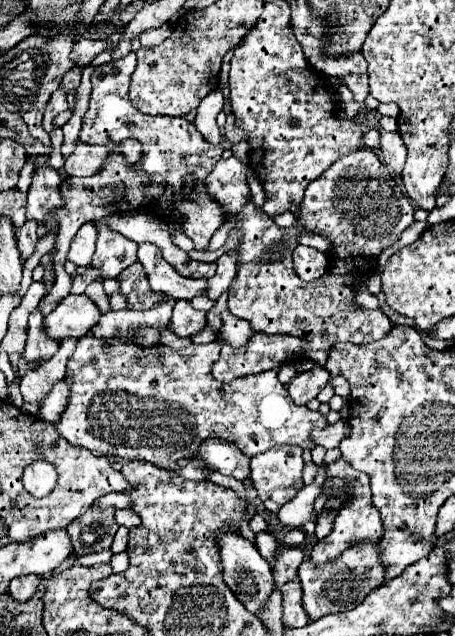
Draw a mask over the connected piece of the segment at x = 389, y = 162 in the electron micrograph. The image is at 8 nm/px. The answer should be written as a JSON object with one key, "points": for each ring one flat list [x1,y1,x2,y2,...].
{"points":[[376,127,376,129,380,129,380,133,382,133,382,137,380,137,380,151,382,151,384,165,392,173,400,175,402,169,404,169,406,151,408,151,406,145,404,145,404,141,402,141,402,137,398,133,388,133,382,127]]}

